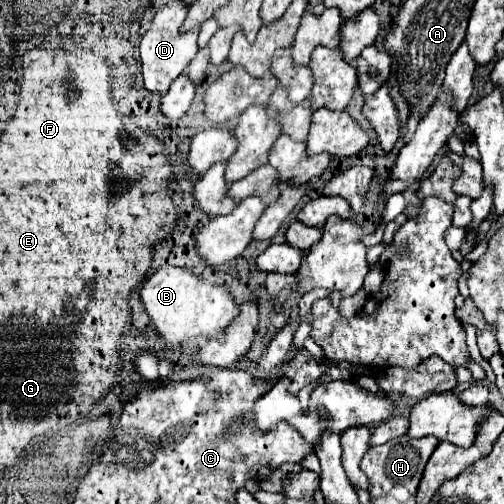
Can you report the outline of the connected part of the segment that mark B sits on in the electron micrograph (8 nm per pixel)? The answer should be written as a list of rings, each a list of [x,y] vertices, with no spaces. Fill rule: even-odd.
[[[162,266],[142,288],[140,302],[150,316],[156,332],[170,344],[182,344],[192,338],[220,338],[228,324],[238,316],[238,306],[222,286],[204,282],[200,276],[174,266]]]

